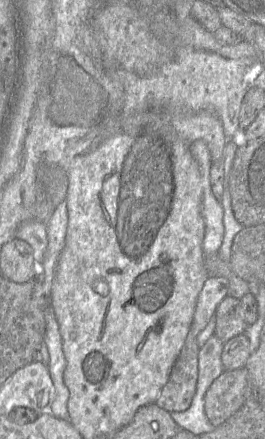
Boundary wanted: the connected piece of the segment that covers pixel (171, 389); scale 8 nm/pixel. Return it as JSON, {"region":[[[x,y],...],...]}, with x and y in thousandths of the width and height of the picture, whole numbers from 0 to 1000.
{"region":[[[740,774],[698,777],[638,866],[585,916],[596,925],[634,938],[691,938],[717,929],[743,886],[755,795]]]}

